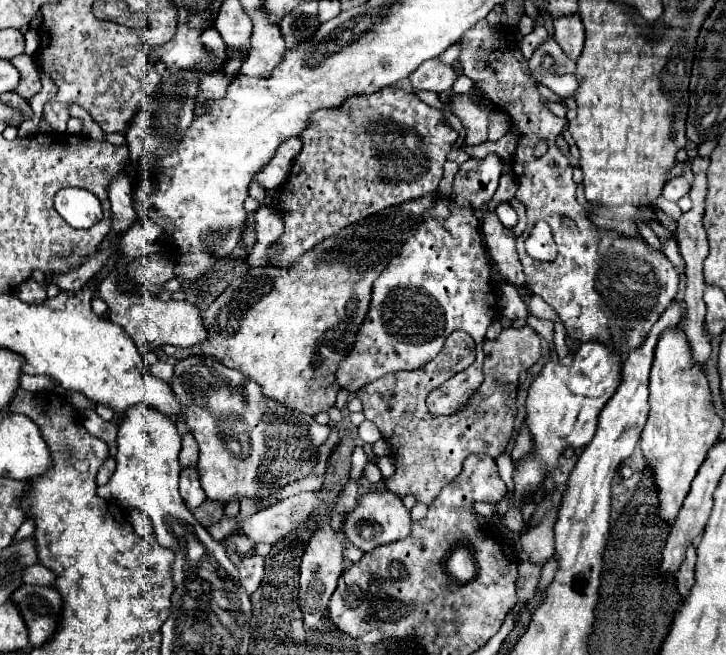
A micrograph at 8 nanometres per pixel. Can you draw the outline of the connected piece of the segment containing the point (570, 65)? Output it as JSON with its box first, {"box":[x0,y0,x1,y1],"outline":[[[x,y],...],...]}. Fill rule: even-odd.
{"box":[530,37,578,97],"outline":[[[548,37],[544,43],[536,47],[536,51],[530,57],[532,75],[538,83],[544,83],[548,89],[552,89],[560,97],[572,97],[574,89],[578,87],[576,75],[574,75],[574,61],[570,61],[560,45]]]}

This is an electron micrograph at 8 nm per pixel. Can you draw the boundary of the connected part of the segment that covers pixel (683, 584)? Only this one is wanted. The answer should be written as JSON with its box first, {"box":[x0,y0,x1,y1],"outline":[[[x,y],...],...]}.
{"box":[676,545,696,599],"outline":[[[690,545],[686,551],[686,559],[684,559],[680,571],[676,573],[676,587],[678,587],[678,593],[682,595],[682,599],[688,597],[688,593],[694,585],[694,567],[696,567],[696,549]]]}

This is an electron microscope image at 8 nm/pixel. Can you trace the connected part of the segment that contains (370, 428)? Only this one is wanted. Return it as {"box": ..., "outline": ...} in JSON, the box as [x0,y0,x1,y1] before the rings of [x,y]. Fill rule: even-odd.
{"box":[358,421,380,443],"outline":[[[364,421],[358,429],[360,429],[360,439],[364,443],[376,443],[380,439],[380,431],[372,421]]]}

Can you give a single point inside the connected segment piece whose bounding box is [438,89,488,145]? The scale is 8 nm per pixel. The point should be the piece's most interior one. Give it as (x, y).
(475, 123)

